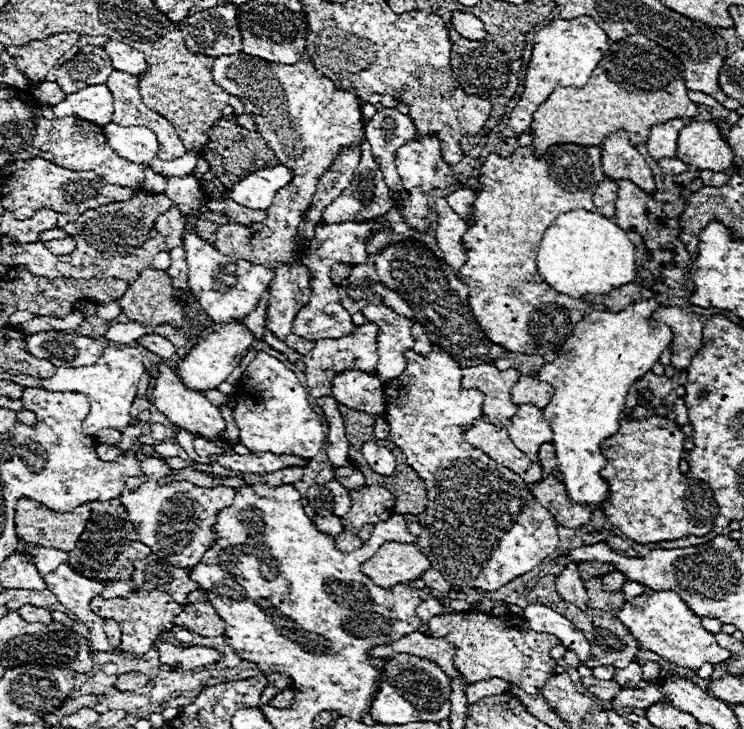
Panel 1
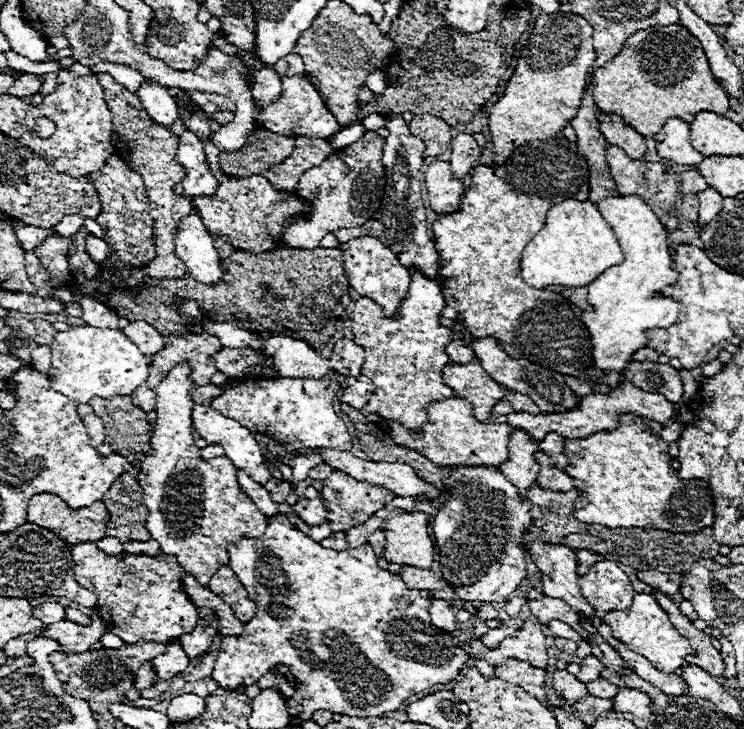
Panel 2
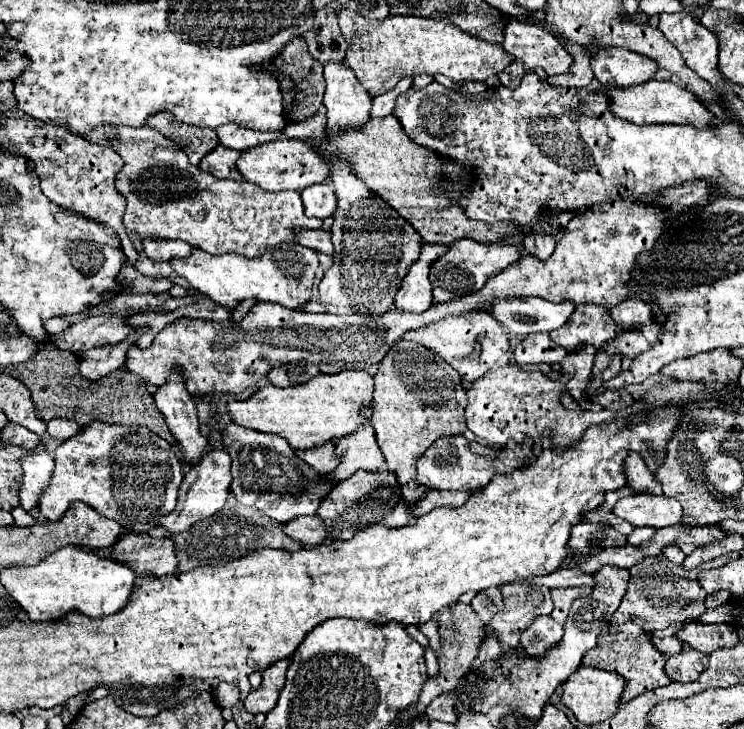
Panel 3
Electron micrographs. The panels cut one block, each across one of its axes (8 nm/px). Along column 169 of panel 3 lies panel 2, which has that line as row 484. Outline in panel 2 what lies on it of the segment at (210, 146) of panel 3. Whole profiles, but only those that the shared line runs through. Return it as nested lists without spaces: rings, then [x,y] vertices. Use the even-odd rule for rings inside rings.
[[[134,466],[128,474],[122,474],[104,494],[102,502],[110,514],[106,536],[114,536],[120,542],[148,542],[150,534],[144,526],[146,506],[142,504],[142,488],[136,480],[140,468]]]

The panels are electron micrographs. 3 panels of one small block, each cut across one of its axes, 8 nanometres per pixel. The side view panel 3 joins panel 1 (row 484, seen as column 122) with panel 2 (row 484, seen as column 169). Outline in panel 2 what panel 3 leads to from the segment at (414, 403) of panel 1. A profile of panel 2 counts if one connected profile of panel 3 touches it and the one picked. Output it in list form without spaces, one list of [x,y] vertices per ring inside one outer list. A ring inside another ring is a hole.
[[[496,466],[442,468],[448,500],[432,520],[442,578],[466,602],[504,602],[526,578],[524,536],[530,532],[532,502]]]

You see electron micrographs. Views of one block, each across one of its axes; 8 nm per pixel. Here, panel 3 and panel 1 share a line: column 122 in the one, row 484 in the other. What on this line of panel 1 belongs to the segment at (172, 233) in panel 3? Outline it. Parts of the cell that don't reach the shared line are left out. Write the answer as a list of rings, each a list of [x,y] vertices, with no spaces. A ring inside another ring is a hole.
[[[146,454],[140,464],[144,474],[140,478],[130,478],[120,494],[140,542],[146,544],[158,558],[168,560],[174,566],[194,568],[202,560],[204,552],[216,542],[216,534],[212,530],[216,516],[222,508],[232,504],[236,490],[220,484],[214,488],[200,488],[186,480],[160,486],[160,478],[174,474],[174,470],[168,468],[168,464],[164,464],[156,454]]]

